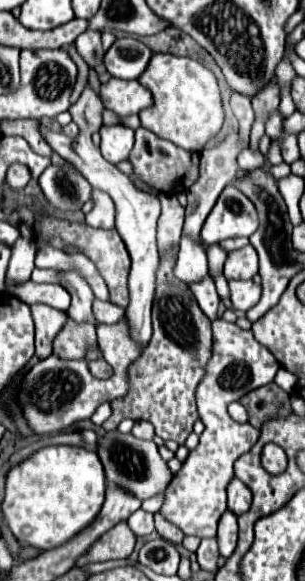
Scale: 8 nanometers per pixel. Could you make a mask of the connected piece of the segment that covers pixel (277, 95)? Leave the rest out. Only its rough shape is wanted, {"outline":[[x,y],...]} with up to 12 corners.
{"outline":[[277,77],[251,97],[255,121],[251,149],[265,133],[265,121],[277,111],[281,87]]}

